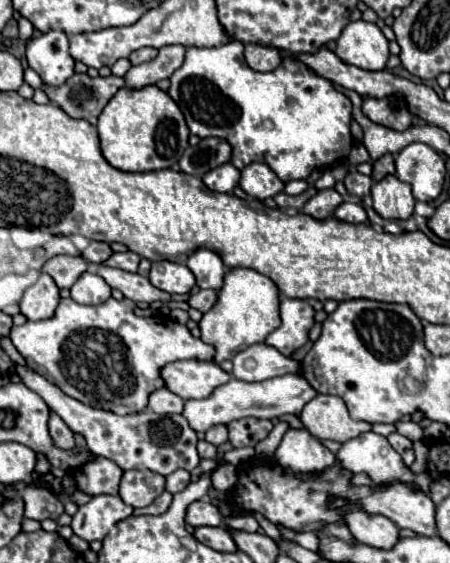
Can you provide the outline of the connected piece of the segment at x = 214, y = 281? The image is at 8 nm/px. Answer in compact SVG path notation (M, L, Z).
M206 248L196 250L188 258L186 266L192 270L198 288L212 288L212 290L222 288L226 268L224 268L220 256L216 256L212 250L206 250Z

